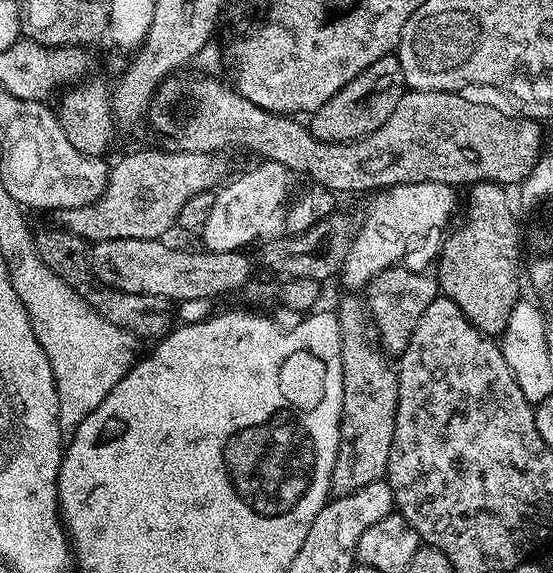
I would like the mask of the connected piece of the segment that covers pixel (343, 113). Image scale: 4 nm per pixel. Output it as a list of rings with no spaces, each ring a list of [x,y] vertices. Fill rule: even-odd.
[[[396,56],[380,57],[371,67],[364,69],[347,87],[343,87],[323,107],[311,114],[307,128],[317,141],[330,141],[333,144],[345,144],[346,141],[357,141],[366,137],[371,131],[387,123],[387,115],[395,111],[395,103],[407,91],[403,67]]]

